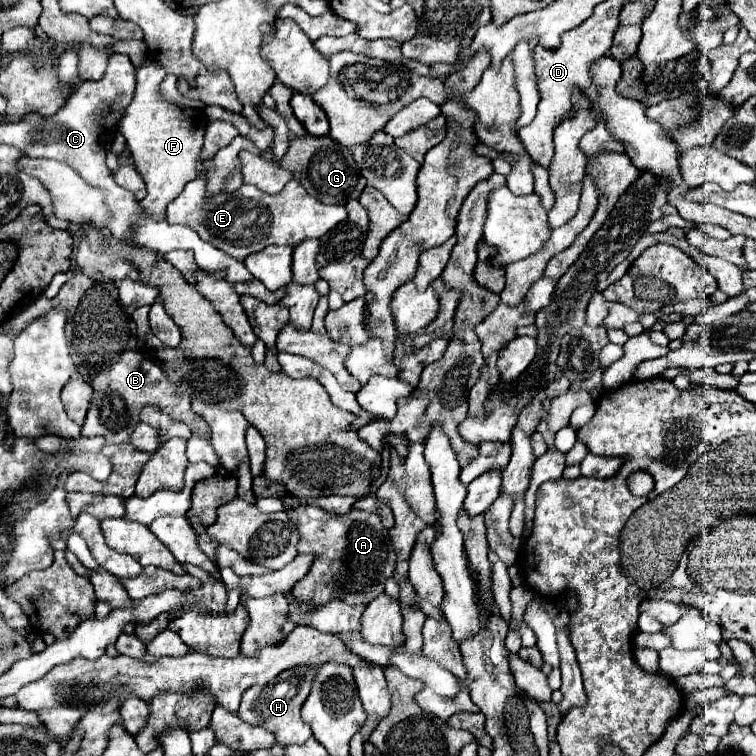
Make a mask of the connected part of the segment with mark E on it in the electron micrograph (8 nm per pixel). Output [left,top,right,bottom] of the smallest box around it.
[168,175,346,259]

